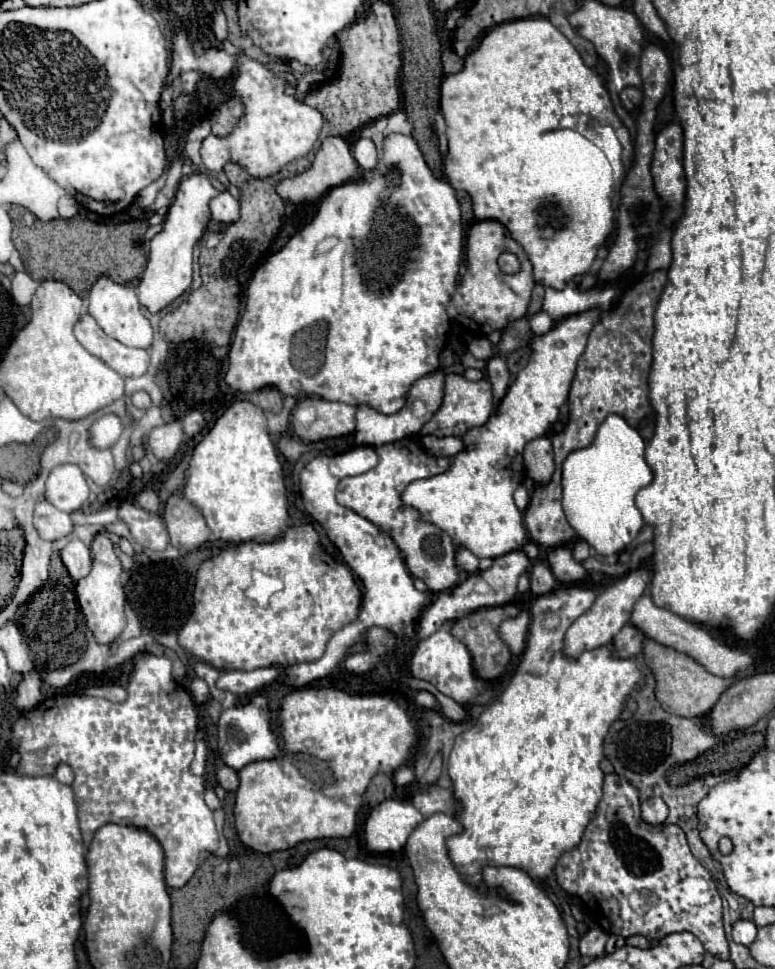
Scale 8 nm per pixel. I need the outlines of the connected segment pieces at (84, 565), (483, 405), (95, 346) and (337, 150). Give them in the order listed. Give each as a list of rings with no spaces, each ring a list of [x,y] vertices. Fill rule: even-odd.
[[[70,540],[60,550],[60,558],[62,558],[64,566],[68,568],[68,572],[74,580],[80,580],[90,572],[90,564],[92,564],[90,548],[80,540]]]
[[[448,374],[444,380],[444,396],[442,396],[442,404],[436,410],[436,414],[422,426],[422,436],[426,434],[434,434],[434,436],[462,436],[466,430],[482,426],[494,408],[494,400],[492,400],[492,388],[488,380],[478,380],[478,382],[470,382],[464,376],[458,374]]]
[[[88,314],[78,320],[78,324],[74,326],[74,334],[90,354],[102,358],[110,368],[114,368],[124,378],[142,376],[148,370],[150,356],[146,350],[130,348],[110,338]]]
[[[326,138],[322,142],[322,148],[316,152],[316,158],[312,162],[312,168],[306,172],[306,174],[300,174],[300,176],[294,176],[294,178],[288,178],[288,180],[282,180],[278,184],[278,194],[282,194],[284,200],[288,202],[316,202],[320,200],[330,188],[336,188],[336,186],[342,186],[346,182],[352,182],[352,180],[358,180],[362,174],[358,162],[354,160],[352,156],[352,150],[350,150],[350,144],[346,144],[346,140],[342,138]]]

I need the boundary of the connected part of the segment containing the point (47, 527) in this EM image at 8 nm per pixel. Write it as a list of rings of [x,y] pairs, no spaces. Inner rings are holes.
[[[42,500],[36,504],[36,510],[34,510],[34,526],[44,540],[54,542],[54,540],[66,538],[72,532],[74,522],[72,522],[70,514],[66,514],[66,512],[58,510],[56,506],[52,506],[50,502]]]

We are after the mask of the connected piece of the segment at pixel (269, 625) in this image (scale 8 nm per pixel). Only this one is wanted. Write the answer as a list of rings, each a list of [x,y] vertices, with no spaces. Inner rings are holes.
[[[300,524],[300,526],[292,526],[288,528],[280,540],[272,542],[272,544],[256,544],[256,542],[244,542],[244,544],[236,544],[236,546],[230,546],[226,550],[222,550],[218,556],[202,562],[202,566],[198,568],[198,574],[196,574],[196,586],[194,586],[194,610],[188,618],[188,622],[180,628],[178,632],[178,644],[190,652],[192,656],[212,664],[214,668],[218,670],[254,670],[258,666],[288,666],[288,664],[296,664],[296,662],[314,662],[318,658],[322,658],[324,650],[326,650],[326,642],[328,642],[328,626],[330,626],[330,636],[338,630],[344,628],[344,624],[350,624],[356,620],[358,612],[360,612],[360,606],[362,606],[362,592],[360,588],[356,586],[354,582],[354,576],[350,572],[348,566],[344,564],[336,564],[320,546],[320,534],[310,526],[310,524]],[[254,570],[260,570],[260,572],[268,572],[272,576],[278,576],[282,582],[284,582],[284,590],[272,594],[270,602],[266,608],[258,606],[254,600],[246,598],[246,588],[252,586],[252,572]]]

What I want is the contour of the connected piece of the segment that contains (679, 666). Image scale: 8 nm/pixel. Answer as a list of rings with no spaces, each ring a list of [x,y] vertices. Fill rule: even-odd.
[[[644,638],[642,654],[644,654],[644,662],[648,664],[648,668],[652,670],[654,678],[656,678],[656,700],[662,704],[662,708],[666,712],[676,714],[676,716],[684,716],[684,718],[704,716],[706,712],[710,712],[710,706],[714,706],[714,702],[720,698],[722,690],[726,690],[726,686],[730,686],[730,682],[732,682],[728,678],[718,678],[718,676],[706,672],[690,656],[670,650],[650,638],[648,640]]]

